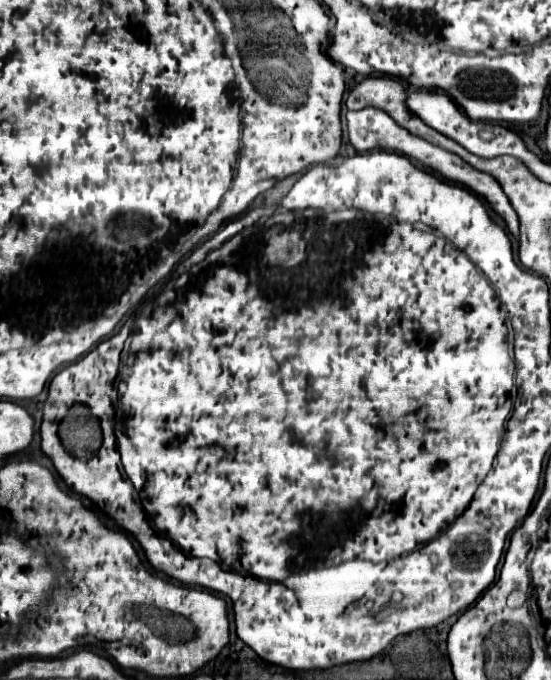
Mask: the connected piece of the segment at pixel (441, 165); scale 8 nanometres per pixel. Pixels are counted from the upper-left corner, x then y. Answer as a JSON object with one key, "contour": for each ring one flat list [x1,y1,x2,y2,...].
{"contour":[[368,106,368,108,362,108,362,110,348,110,346,112,346,120,348,120,348,138,350,138,350,144,358,150,358,152,366,152,366,150,374,150,374,148,380,148,380,150,390,150,390,152,398,152,398,154,404,154,408,158,414,158,418,160,420,164,424,166,430,166,432,170,440,172,444,178,452,180,452,182,458,182,466,188,470,188,474,194,486,198,490,202,490,206,496,210,496,214,500,214,504,220,506,220,506,226,508,230,518,238,518,216,514,212,514,208,510,206,506,194,502,194,502,188,498,186,498,182,494,182,494,178,490,174,482,174,480,170,474,170,474,166,470,166,468,162,462,162,462,158,458,158,456,154,450,154,448,150,442,150,430,142,426,142,424,138,418,138,416,134,410,134,406,132,402,126,398,126,384,110,380,108,374,108,374,106]]}

